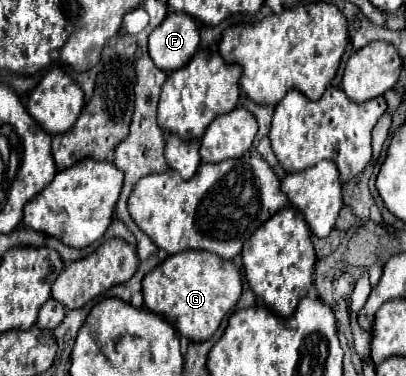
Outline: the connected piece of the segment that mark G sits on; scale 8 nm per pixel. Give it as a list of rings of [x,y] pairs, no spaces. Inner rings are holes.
[[[186,250],[168,256],[148,272],[142,282],[142,294],[146,308],[164,316],[180,336],[204,342],[216,332],[220,320],[232,310],[232,306],[236,306],[242,294],[242,274],[232,260],[216,258],[216,254],[210,252]]]

